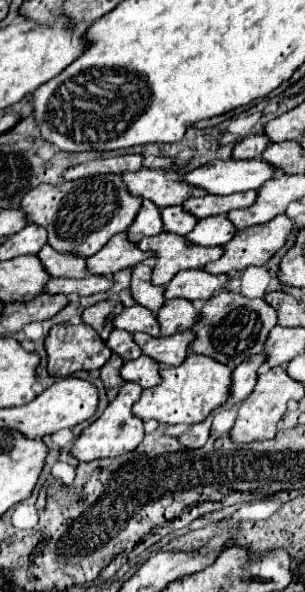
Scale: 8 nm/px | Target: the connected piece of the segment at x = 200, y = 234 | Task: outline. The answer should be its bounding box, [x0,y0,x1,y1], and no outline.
[187,216,237,246]

